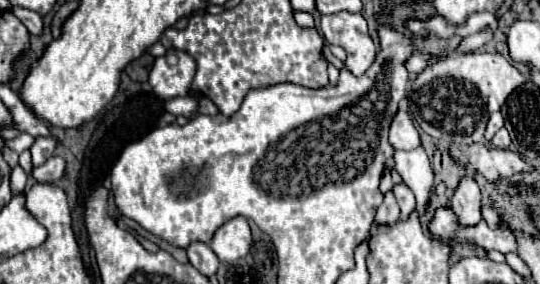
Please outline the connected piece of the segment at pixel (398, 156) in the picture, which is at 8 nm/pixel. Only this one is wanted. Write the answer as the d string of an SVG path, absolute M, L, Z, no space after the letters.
M399 150L395 152L395 170L401 174L403 182L413 190L417 198L417 212L423 212L429 192L433 188L433 172L425 150Z

